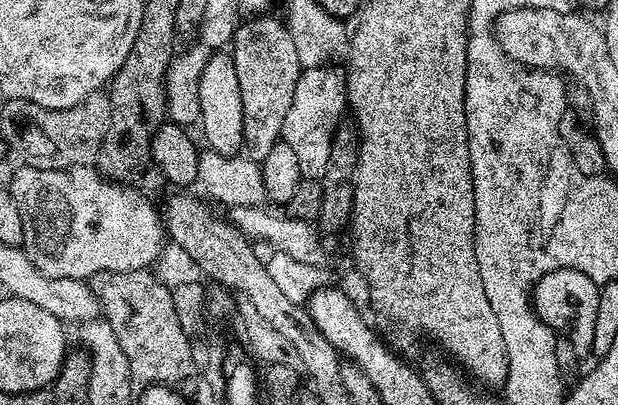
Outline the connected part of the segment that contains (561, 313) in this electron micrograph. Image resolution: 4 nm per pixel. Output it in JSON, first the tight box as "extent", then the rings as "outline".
{"extent":[532,268,600,355],"outline":[[[574,268],[548,272],[539,280],[532,292],[533,309],[539,320],[555,332],[567,331],[566,336],[571,343],[574,343],[576,352],[581,355],[593,352],[592,344],[594,330],[597,327],[599,298],[600,286],[596,285],[585,272]]]}

